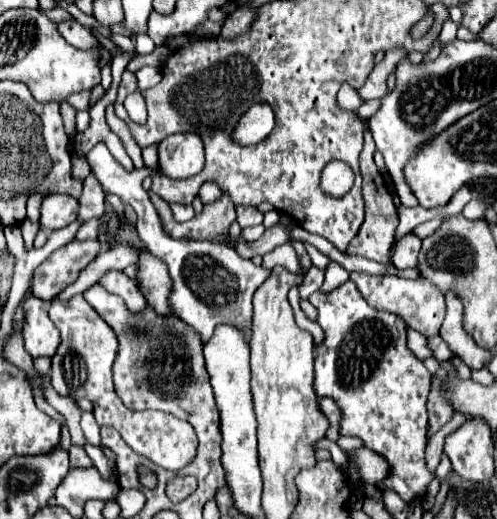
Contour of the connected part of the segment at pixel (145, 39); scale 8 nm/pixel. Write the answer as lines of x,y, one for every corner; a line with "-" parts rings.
141,33
141,37
135,37
135,49
137,53
151,53
155,49
155,43
147,33

